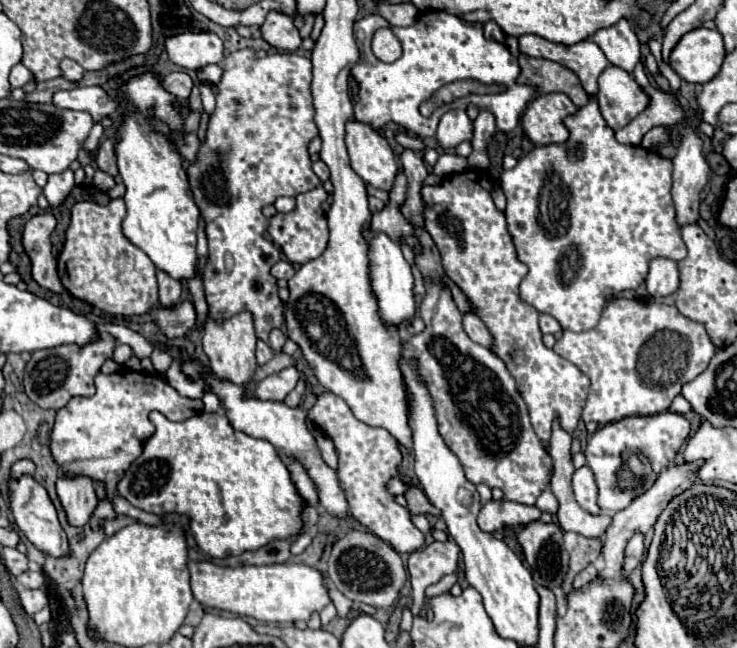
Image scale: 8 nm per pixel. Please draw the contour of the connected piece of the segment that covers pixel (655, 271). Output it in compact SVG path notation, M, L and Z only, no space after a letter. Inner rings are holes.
M655 257L649 263L649 275L645 279L647 291L651 297L659 299L665 295L671 295L679 289L679 271L677 263L673 259L665 257Z

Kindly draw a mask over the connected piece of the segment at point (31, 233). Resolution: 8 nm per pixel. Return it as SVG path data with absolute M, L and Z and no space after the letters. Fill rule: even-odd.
M39 213L31 217L23 227L23 249L31 259L33 279L49 291L61 293L63 285L57 275L57 261L51 251L49 235L55 229L55 217L51 213Z

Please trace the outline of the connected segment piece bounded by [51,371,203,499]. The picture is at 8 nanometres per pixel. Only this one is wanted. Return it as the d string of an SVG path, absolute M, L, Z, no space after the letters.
M117 371L113 375L99 373L95 377L97 393L93 397L73 397L57 411L51 433L51 453L67 475L87 475L93 481L105 481L107 499L115 493L117 477L141 453L145 439L153 433L149 413L161 411L167 419L185 421L203 411L201 399L181 397L165 379L141 371Z

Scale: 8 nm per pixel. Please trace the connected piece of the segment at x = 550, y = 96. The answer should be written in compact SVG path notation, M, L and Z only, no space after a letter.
M541 93L527 105L521 127L535 145L561 143L569 137L563 119L575 111L577 107L565 93Z

